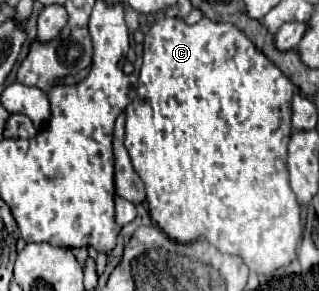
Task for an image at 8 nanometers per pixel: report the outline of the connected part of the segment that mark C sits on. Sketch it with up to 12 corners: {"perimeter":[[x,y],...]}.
{"perimeter":[[160,17],[126,149],[150,217],[294,261],[294,83],[230,23]]}

